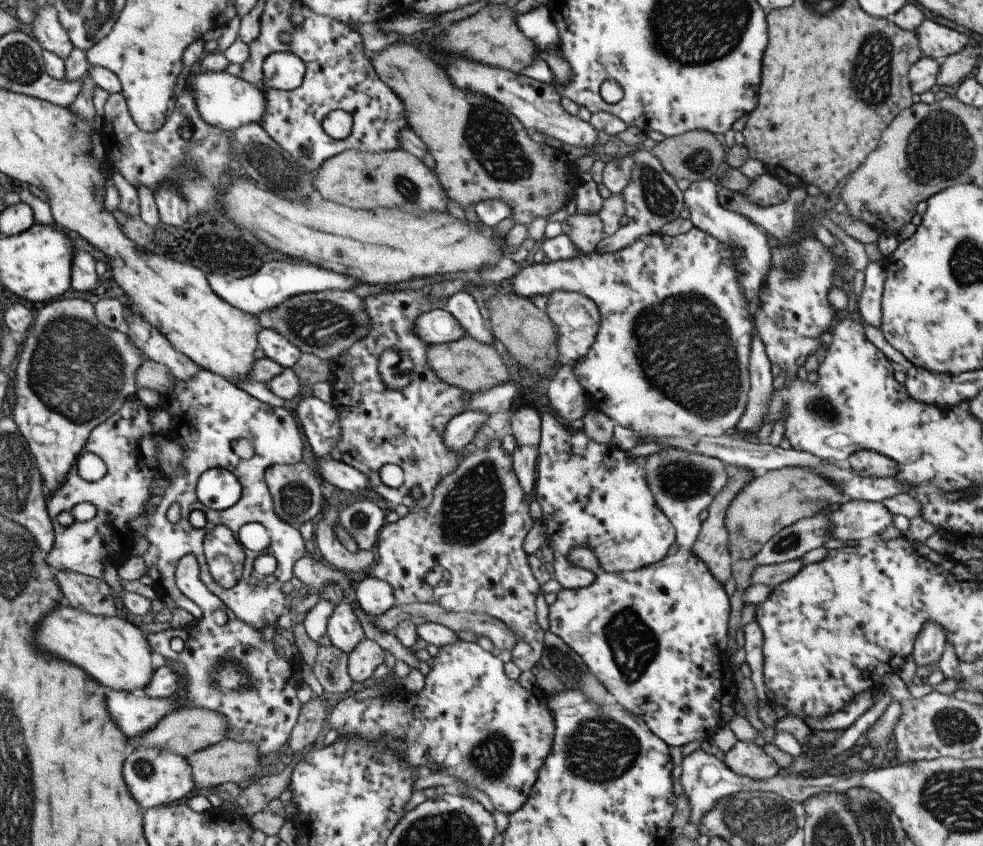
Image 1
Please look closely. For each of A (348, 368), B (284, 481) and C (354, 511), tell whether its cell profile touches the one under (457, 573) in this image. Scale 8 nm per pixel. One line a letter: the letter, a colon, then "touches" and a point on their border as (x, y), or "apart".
A: touches (438, 481)
B: apart
C: touches (377, 532)

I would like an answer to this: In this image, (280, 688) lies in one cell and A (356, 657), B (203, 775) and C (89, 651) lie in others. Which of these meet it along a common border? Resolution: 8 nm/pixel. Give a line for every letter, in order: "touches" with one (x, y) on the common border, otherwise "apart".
A: apart
B: touches (245, 740)
C: touches (149, 649)

